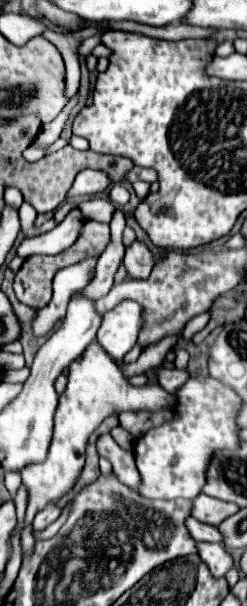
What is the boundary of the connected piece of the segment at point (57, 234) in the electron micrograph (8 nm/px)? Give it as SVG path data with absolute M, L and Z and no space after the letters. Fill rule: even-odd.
M73 208L65 220L61 224L57 224L53 230L39 234L35 238L27 238L19 244L17 248L17 256L29 258L33 254L59 254L63 250L67 250L81 234L83 226L85 226L87 216L79 210Z

